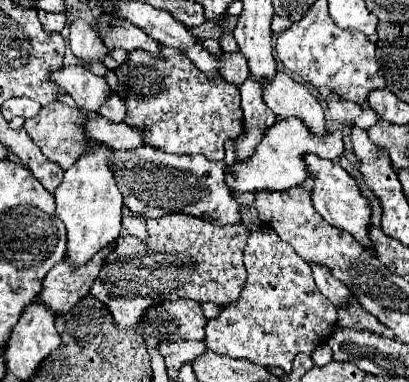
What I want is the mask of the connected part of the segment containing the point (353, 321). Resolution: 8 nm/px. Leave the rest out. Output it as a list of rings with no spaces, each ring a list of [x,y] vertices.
[[[352,299],[352,307],[348,307],[348,311],[340,311],[338,313],[338,327],[348,327],[348,329],[356,329],[356,331],[370,331],[382,337],[392,337],[392,331],[388,331],[388,327],[384,327],[376,317],[368,315],[360,303],[356,303],[356,299]]]

